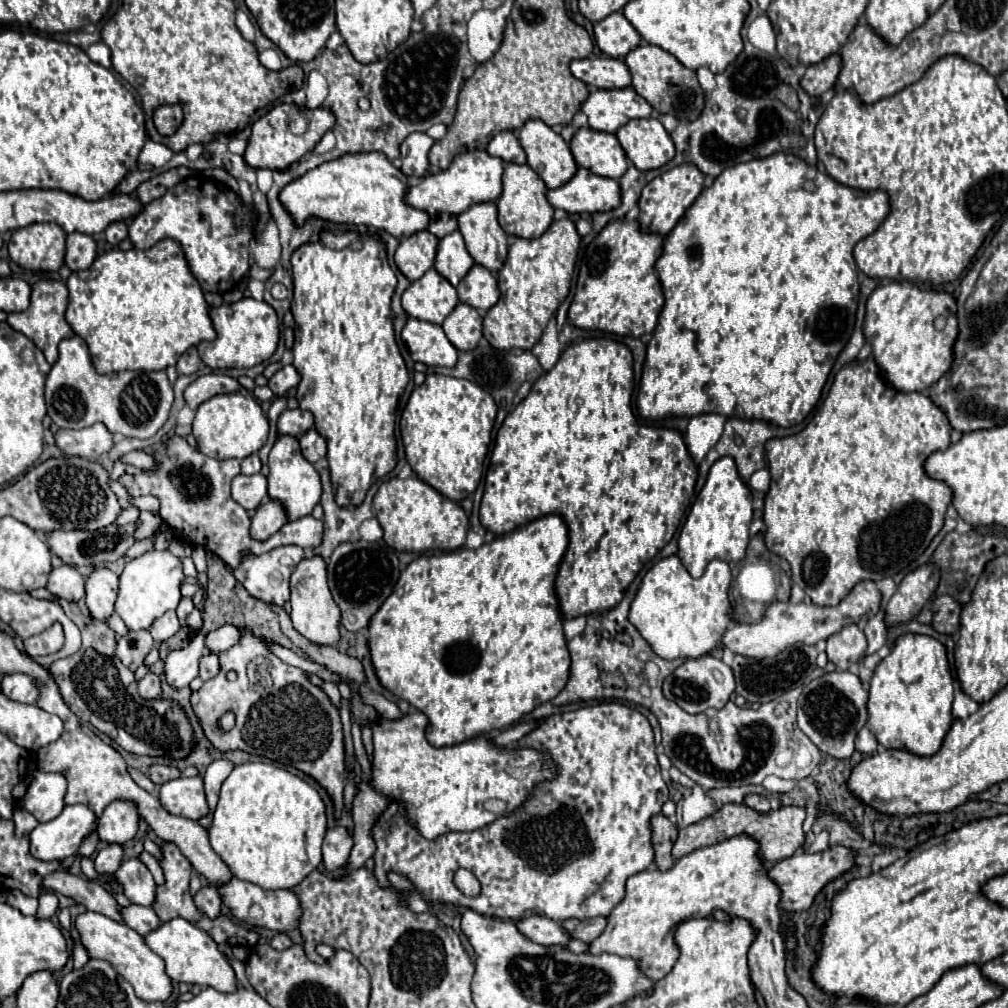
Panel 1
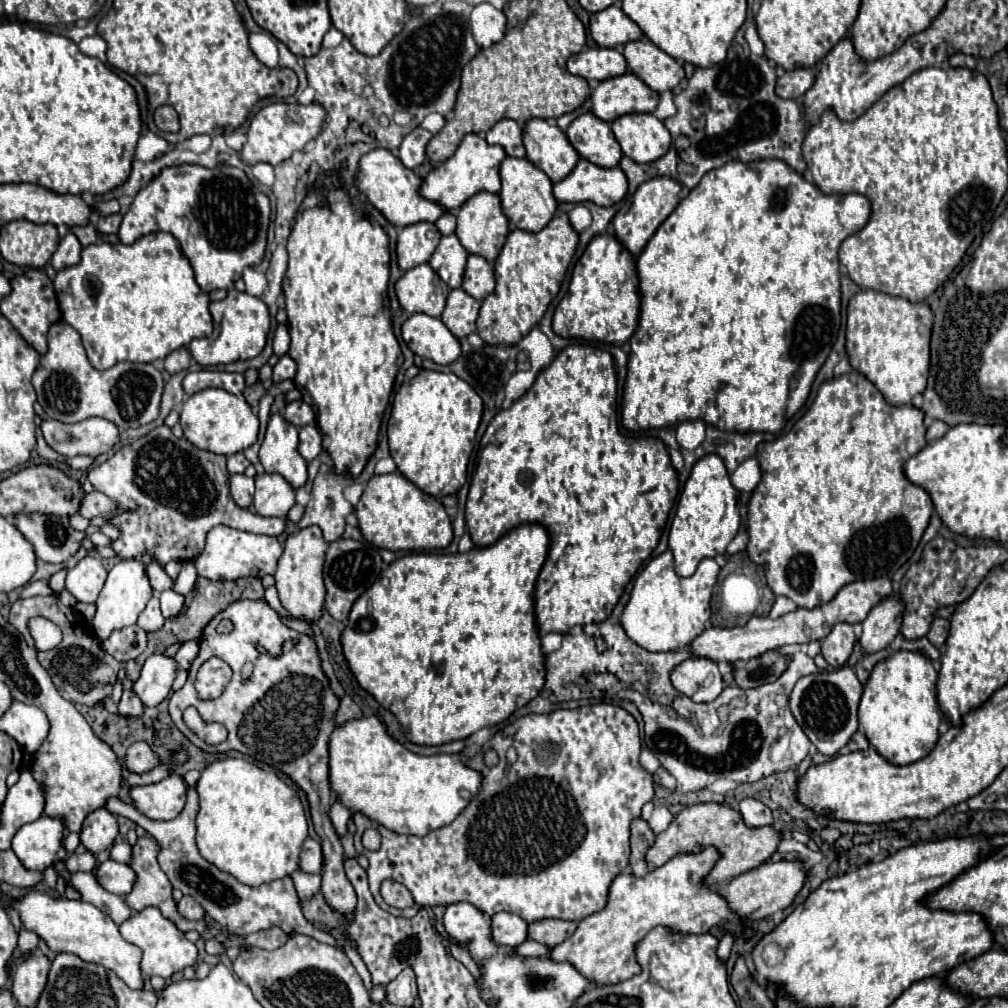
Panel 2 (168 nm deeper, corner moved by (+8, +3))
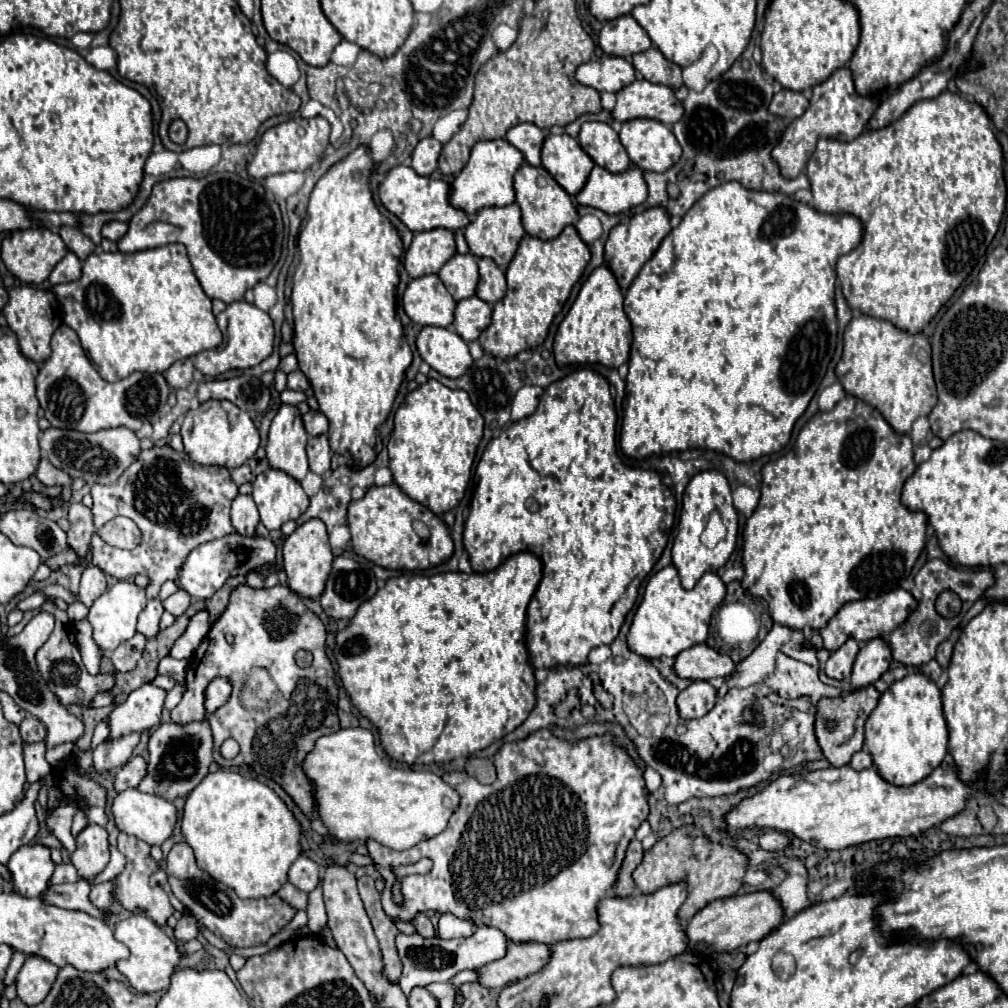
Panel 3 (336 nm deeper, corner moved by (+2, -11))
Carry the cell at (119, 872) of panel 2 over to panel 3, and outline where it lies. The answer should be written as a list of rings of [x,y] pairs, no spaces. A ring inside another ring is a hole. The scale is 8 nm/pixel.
[[[100,882],[100,884],[94,884],[92,886],[92,892],[90,892],[90,900],[94,906],[98,908],[110,908],[112,902],[114,902],[114,882]]]

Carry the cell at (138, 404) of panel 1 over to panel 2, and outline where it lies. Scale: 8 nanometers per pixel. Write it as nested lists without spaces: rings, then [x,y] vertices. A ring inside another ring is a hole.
[[[58,320],[48,330],[48,352],[40,358],[40,364],[32,376],[32,386],[44,414],[52,420],[80,422],[100,416],[126,430],[156,420],[164,380],[152,364],[118,362],[102,372],[92,368],[80,334],[64,320]]]

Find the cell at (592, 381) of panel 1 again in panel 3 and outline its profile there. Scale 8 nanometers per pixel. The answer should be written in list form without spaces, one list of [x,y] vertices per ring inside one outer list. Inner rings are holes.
[[[580,368],[574,370],[572,374],[552,382],[548,388],[544,388],[540,396],[540,404],[534,414],[512,422],[508,428],[502,430],[500,436],[496,436],[488,448],[484,450],[478,466],[476,466],[476,476],[478,476],[478,486],[470,504],[470,514],[464,524],[464,548],[470,554],[470,562],[474,572],[488,572],[496,566],[500,566],[510,554],[528,550],[536,554],[542,560],[542,582],[528,604],[528,620],[526,620],[526,646],[530,654],[530,662],[534,668],[554,668],[554,666],[564,666],[564,664],[584,664],[588,658],[588,652],[596,646],[602,644],[612,644],[614,638],[620,632],[620,626],[624,624],[626,614],[632,610],[638,588],[642,580],[650,574],[658,558],[662,556],[666,544],[668,544],[668,534],[674,526],[674,516],[676,516],[676,498],[672,490],[662,482],[662,474],[656,470],[640,470],[640,468],[630,468],[622,462],[622,458],[616,452],[616,408],[614,400],[610,396],[610,382],[594,372],[592,368]]]

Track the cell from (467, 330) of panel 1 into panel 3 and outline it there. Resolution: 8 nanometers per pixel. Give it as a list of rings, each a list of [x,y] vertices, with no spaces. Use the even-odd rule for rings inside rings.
[[[478,296],[460,300],[454,312],[454,330],[466,340],[476,340],[482,330],[488,328],[492,316],[492,306],[482,302]]]

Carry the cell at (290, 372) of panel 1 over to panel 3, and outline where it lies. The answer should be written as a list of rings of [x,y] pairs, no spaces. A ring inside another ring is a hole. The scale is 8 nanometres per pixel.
[[[294,370],[294,372],[290,372],[288,374],[288,388],[290,390],[308,390],[308,380],[306,380],[306,376],[300,372],[300,370]]]

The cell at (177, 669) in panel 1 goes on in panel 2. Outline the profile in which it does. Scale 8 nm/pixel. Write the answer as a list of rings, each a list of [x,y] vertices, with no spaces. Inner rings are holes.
[[[154,654],[144,662],[140,678],[132,686],[144,706],[158,706],[170,694],[176,668],[174,658],[166,658],[162,654]]]

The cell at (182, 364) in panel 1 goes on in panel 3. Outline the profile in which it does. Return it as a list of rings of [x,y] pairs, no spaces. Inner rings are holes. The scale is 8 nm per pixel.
[[[186,358],[186,360],[180,360],[176,364],[172,364],[166,372],[164,372],[164,378],[168,380],[168,384],[172,388],[186,388],[190,382],[192,382],[192,374],[194,374],[194,366],[192,366],[192,360]]]

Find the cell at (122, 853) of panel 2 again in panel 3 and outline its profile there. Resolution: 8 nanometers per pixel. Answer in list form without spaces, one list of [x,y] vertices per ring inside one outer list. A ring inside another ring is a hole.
[[[112,848],[110,852],[112,852],[112,858],[110,858],[108,866],[104,868],[104,872],[100,872],[100,874],[96,876],[94,884],[96,884],[96,882],[114,880],[114,878],[118,878],[118,876],[122,874],[122,870],[124,870],[124,866],[126,866],[126,860],[124,860],[124,856],[122,856],[122,854],[120,854],[116,848]]]

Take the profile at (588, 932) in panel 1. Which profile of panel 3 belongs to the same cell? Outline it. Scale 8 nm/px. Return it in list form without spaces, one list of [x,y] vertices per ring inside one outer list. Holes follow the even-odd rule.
[[[512,942],[508,946],[508,956],[478,968],[480,984],[486,988],[504,988],[508,982],[522,980],[550,962],[552,950],[548,944],[540,942]]]

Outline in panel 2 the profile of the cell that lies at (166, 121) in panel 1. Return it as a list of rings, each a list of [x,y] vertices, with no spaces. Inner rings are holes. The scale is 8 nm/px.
[[[160,106],[154,112],[154,122],[162,132],[178,132],[180,130],[180,122],[178,122],[178,114],[172,106]]]

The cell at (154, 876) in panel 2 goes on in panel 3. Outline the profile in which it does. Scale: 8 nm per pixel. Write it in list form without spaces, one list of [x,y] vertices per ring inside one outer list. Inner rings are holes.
[[[120,834],[118,836],[118,850],[126,856],[126,868],[124,872],[116,878],[116,900],[128,910],[128,912],[144,912],[148,918],[152,918],[158,926],[166,926],[166,920],[174,914],[174,908],[170,904],[168,894],[164,892],[164,888],[160,884],[152,886],[150,884],[150,876],[154,872],[158,872],[160,864],[150,856],[150,846],[142,840],[138,840],[136,836],[128,836],[128,834]]]

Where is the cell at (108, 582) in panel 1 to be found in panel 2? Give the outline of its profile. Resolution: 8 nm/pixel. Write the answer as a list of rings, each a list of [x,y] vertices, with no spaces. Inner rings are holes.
[[[82,558],[66,576],[66,590],[78,602],[96,602],[106,580],[106,568],[98,558]]]

